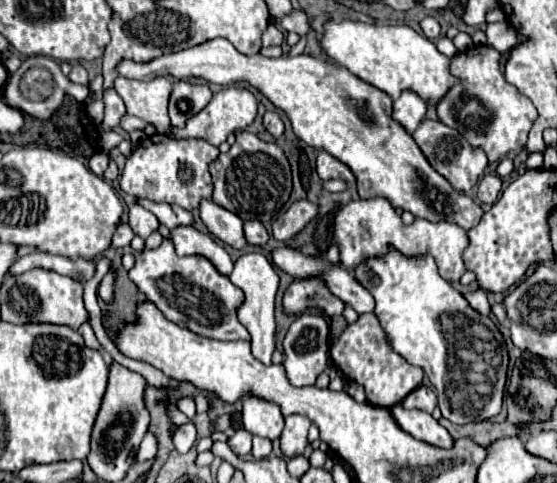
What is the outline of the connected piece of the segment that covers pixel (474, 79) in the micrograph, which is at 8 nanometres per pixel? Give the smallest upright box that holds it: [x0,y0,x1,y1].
[434,45,538,165]

